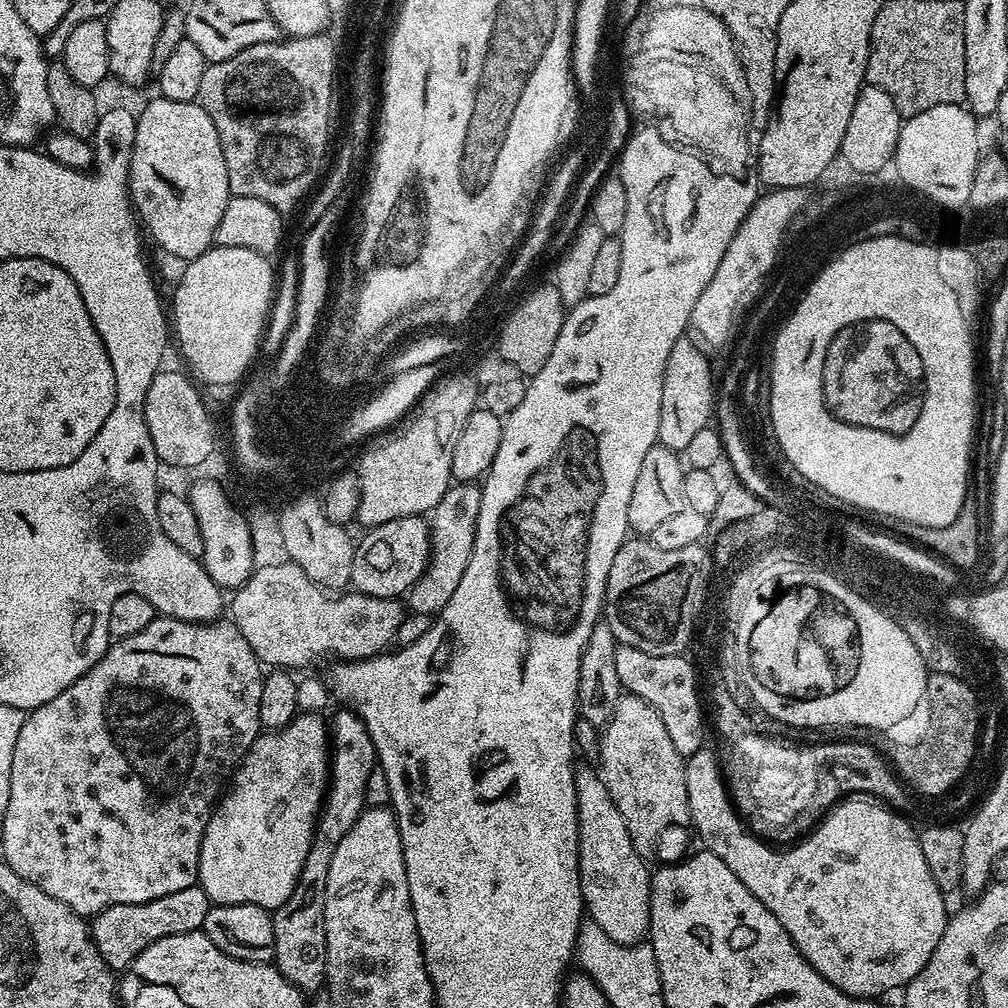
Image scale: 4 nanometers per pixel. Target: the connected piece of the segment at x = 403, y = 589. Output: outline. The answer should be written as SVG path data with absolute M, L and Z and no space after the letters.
M424 516L394 518L377 528L367 529L354 547L351 587L374 598L403 597L428 569L432 555L432 530Z

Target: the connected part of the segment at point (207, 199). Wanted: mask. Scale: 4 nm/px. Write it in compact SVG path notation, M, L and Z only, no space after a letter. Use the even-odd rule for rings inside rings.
M155 99L138 112L136 137L130 153L132 161L128 171L128 191L143 231L152 235L153 242L162 251L177 256L180 262L187 262L213 247L218 222L222 222L222 214L230 199L226 158L222 158L222 142L218 138L218 130L214 130L210 114L206 114L199 102Z

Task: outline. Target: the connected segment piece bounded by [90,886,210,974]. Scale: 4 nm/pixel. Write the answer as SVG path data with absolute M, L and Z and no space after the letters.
M198 886L178 890L178 894L166 894L141 904L115 904L91 917L92 941L102 958L117 974L123 974L132 967L134 958L146 950L158 938L166 938L183 932L201 931L210 907L207 894Z

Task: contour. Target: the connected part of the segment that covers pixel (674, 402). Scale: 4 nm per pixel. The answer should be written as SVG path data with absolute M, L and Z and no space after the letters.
M682 338L674 342L670 358L666 358L666 370L662 378L658 440L663 447L677 454L683 453L684 448L690 446L690 441L694 434L698 434L698 430L709 427L714 416L714 380L712 384L712 368L708 365L707 356L709 353L695 339L688 339Z

